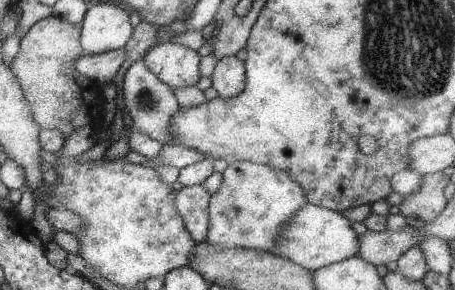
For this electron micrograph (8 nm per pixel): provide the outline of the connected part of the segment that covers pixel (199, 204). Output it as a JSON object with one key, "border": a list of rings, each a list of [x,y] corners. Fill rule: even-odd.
{"border":[[[203,185],[183,187],[176,194],[176,209],[196,243],[205,242],[208,236],[208,207],[211,196]]]}

